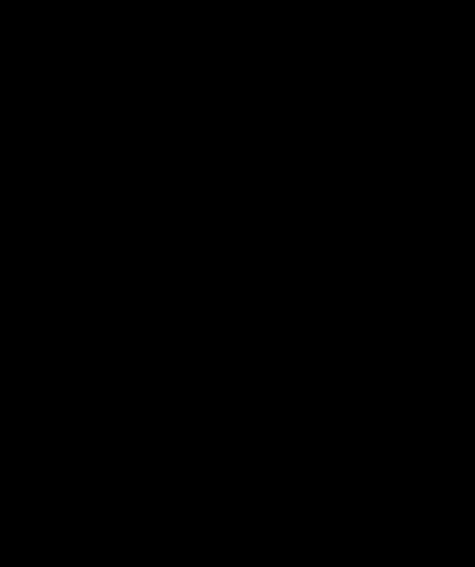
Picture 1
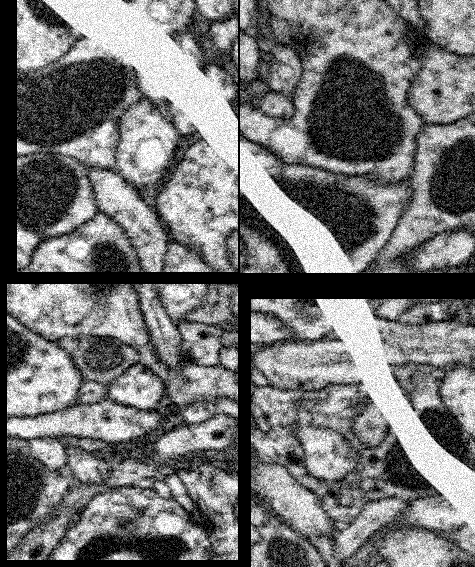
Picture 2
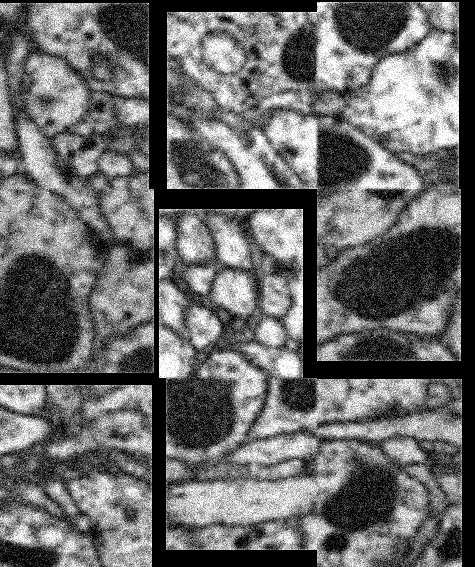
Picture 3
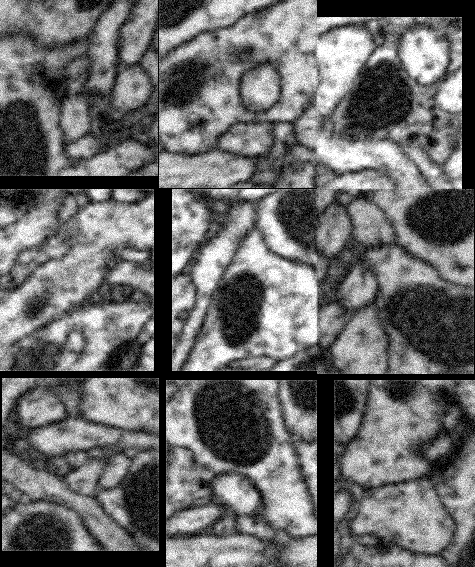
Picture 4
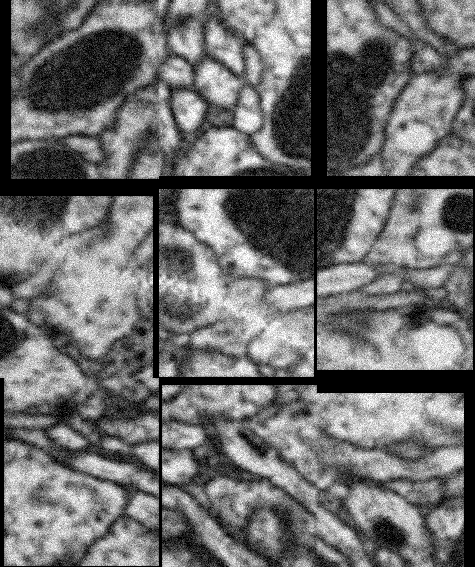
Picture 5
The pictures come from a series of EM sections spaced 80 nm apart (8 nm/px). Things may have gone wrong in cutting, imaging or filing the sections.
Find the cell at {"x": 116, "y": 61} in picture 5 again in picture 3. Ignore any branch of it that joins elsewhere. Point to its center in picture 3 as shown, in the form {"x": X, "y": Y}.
{"x": 405, "y": 281}

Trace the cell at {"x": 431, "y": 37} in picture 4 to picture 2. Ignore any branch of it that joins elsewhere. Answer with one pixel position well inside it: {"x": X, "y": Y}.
{"x": 372, "y": 424}

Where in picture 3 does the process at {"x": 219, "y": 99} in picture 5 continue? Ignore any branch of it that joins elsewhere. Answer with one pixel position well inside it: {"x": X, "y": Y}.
{"x": 233, "y": 290}

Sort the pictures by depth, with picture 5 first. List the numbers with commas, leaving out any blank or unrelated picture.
5, 3, 2, 4

